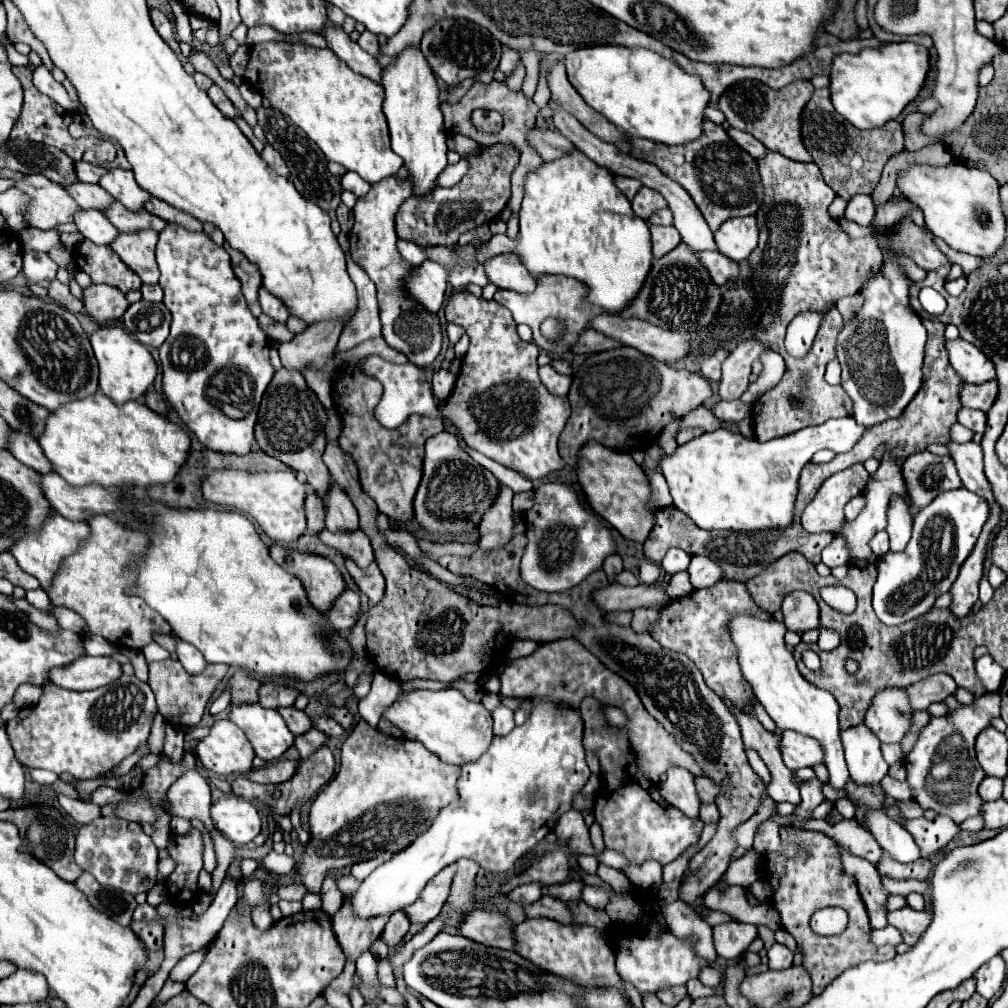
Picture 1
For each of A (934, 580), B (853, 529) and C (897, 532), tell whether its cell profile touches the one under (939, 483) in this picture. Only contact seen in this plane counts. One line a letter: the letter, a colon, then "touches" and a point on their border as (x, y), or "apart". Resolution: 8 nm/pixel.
A: touches (937, 495)
B: touches (903, 481)
C: touches (909, 506)

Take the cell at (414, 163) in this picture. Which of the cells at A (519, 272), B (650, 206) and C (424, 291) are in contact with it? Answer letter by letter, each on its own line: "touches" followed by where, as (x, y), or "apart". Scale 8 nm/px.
A: apart
B: apart
C: apart

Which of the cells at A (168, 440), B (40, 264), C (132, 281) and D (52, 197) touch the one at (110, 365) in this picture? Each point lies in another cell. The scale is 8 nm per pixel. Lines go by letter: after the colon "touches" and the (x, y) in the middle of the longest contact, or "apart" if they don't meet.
A: touches (113, 401)
B: apart
C: apart
D: apart

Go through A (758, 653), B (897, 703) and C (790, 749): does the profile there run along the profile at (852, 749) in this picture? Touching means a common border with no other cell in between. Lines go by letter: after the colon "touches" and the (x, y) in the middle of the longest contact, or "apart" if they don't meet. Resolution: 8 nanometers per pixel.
A: touches (844, 754)
B: touches (872, 732)
C: apart

